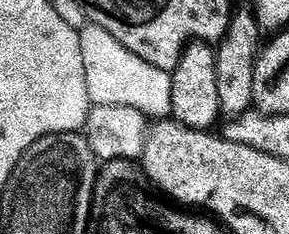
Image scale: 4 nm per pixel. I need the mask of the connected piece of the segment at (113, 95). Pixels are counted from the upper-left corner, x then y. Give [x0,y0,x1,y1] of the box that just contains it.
[78,22,171,120]

